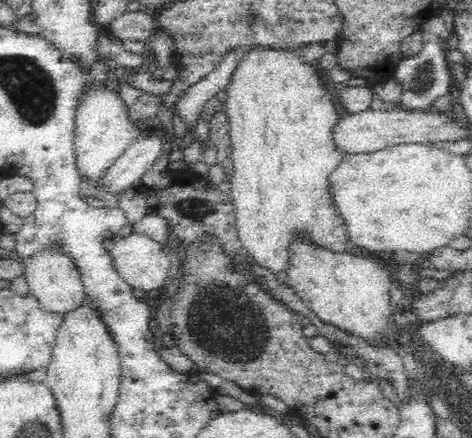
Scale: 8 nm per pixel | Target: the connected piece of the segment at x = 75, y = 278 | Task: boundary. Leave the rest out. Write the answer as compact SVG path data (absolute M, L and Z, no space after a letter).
M47 242L42 248L34 251L33 255L18 258L19 263L23 265L23 275L30 294L39 301L43 310L61 312L61 315L72 310L86 297L79 268L67 252L57 242Z

